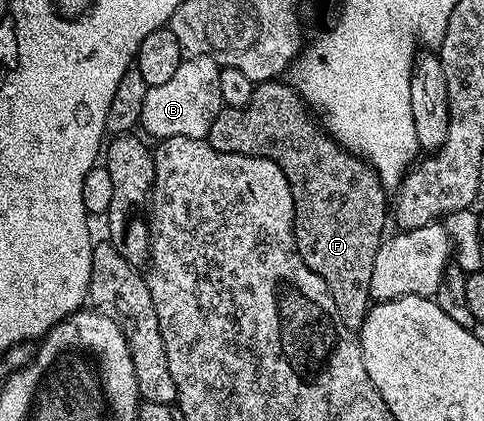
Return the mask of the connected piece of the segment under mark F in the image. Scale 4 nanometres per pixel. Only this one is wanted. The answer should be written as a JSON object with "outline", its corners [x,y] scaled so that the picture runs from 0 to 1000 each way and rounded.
{"outline":[[[566,190],[562,195],[535,195],[525,202],[523,226],[508,252],[477,254],[465,252],[452,276],[444,276],[444,285],[432,306],[428,330],[438,347],[452,361],[477,361],[479,366],[500,366],[502,371],[527,371],[529,375],[556,375],[568,390],[576,390],[576,399],[585,399],[585,418],[593,418],[593,437],[601,447],[601,466],[605,468],[605,565],[614,575],[614,596],[626,618],[626,627],[634,627],[634,637],[643,637],[643,646],[651,646],[667,665],[667,675],[676,675],[676,684],[684,694],[684,713],[692,713],[692,741],[700,741],[700,760],[709,760],[709,770],[717,781],[731,789],[744,786],[746,772],[754,767],[754,748],[767,734],[767,637],[775,637],[775,599],[783,599],[791,568],[798,563],[795,549],[795,508],[800,518],[800,489],[795,499],[795,461],[800,447],[783,428],[783,418],[771,406],[771,397],[750,375],[713,354],[696,337],[690,337],[686,323],[674,311],[661,287],[643,268],[630,240],[614,226],[614,216],[603,202],[589,190]]]}

